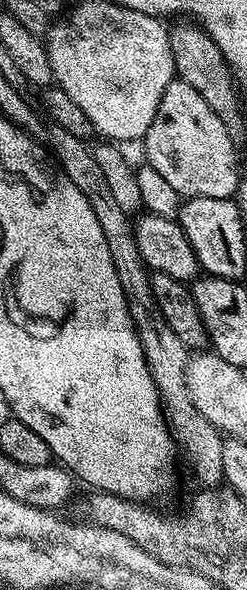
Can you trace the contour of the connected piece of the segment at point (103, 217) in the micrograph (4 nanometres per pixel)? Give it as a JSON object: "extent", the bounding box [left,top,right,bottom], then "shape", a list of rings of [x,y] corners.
{"extent":[48,122,223,488],"shape":[[[50,122],[48,126],[49,149],[58,157],[57,165],[62,173],[84,192],[84,200],[92,204],[92,212],[96,212],[96,220],[100,223],[100,232],[104,232],[104,240],[108,240],[108,253],[112,256],[112,264],[116,264],[116,276],[120,276],[120,288],[124,288],[124,296],[128,304],[128,312],[134,321],[134,327],[138,333],[140,344],[144,348],[144,356],[148,368],[152,372],[152,380],[156,384],[158,394],[162,398],[162,408],[166,415],[167,422],[170,423],[173,433],[182,441],[182,446],[186,449],[186,462],[190,465],[190,470],[194,473],[196,481],[202,488],[214,488],[223,481],[223,435],[200,412],[196,412],[196,404],[192,404],[188,384],[186,383],[186,369],[191,351],[168,328],[168,320],[160,312],[156,304],[156,296],[152,296],[151,271],[146,265],[146,261],[140,256],[140,248],[136,248],[136,236],[134,235],[134,225],[131,215],[125,214],[116,205],[116,199],[110,191],[104,172],[100,164],[96,164],[96,156],[93,149],[83,139],[72,136],[72,132],[67,132],[60,124]]]}

